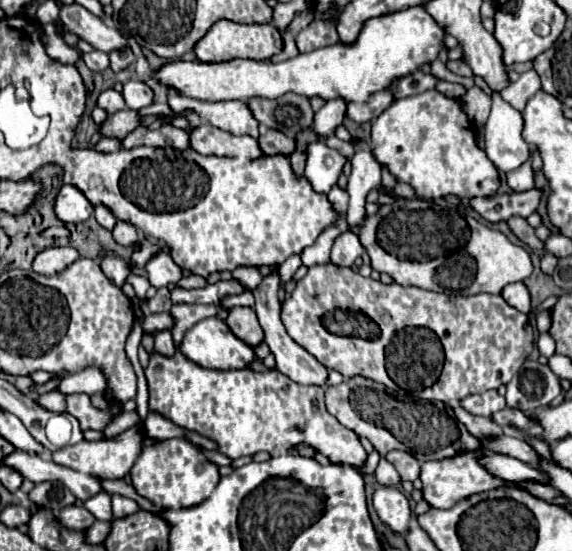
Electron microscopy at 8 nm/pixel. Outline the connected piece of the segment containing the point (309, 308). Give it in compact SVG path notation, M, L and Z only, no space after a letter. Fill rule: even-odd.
M315 265L309 267L309 273L297 283L295 291L281 305L281 319L295 343L305 347L319 363L327 369L337 369L349 377L365 377L377 383L383 383L389 389L395 389L395 383L385 371L385 345L391 337L407 327L427 327L431 329L445 349L445 363L439 379L415 393L417 399L427 401L463 401L473 393L485 393L497 389L499 385L509 383L513 373L525 363L533 351L535 331L529 323L529 317L515 307L511 307L501 295L477 293L477 295L447 295L433 293L419 287L403 287L397 283L383 285L371 277L361 277L347 267ZM329 309L359 309L373 321L377 321L381 335L379 339L365 341L359 337L339 337L331 335L323 325L321 317Z

